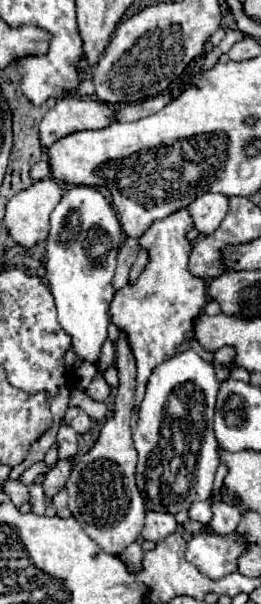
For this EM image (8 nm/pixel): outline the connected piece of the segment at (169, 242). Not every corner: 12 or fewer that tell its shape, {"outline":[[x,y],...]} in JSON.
{"outline":[[188,209],[138,239],[150,263],[118,289],[110,321],[138,365],[134,407],[152,369],[178,353],[202,313],[190,275]]}

